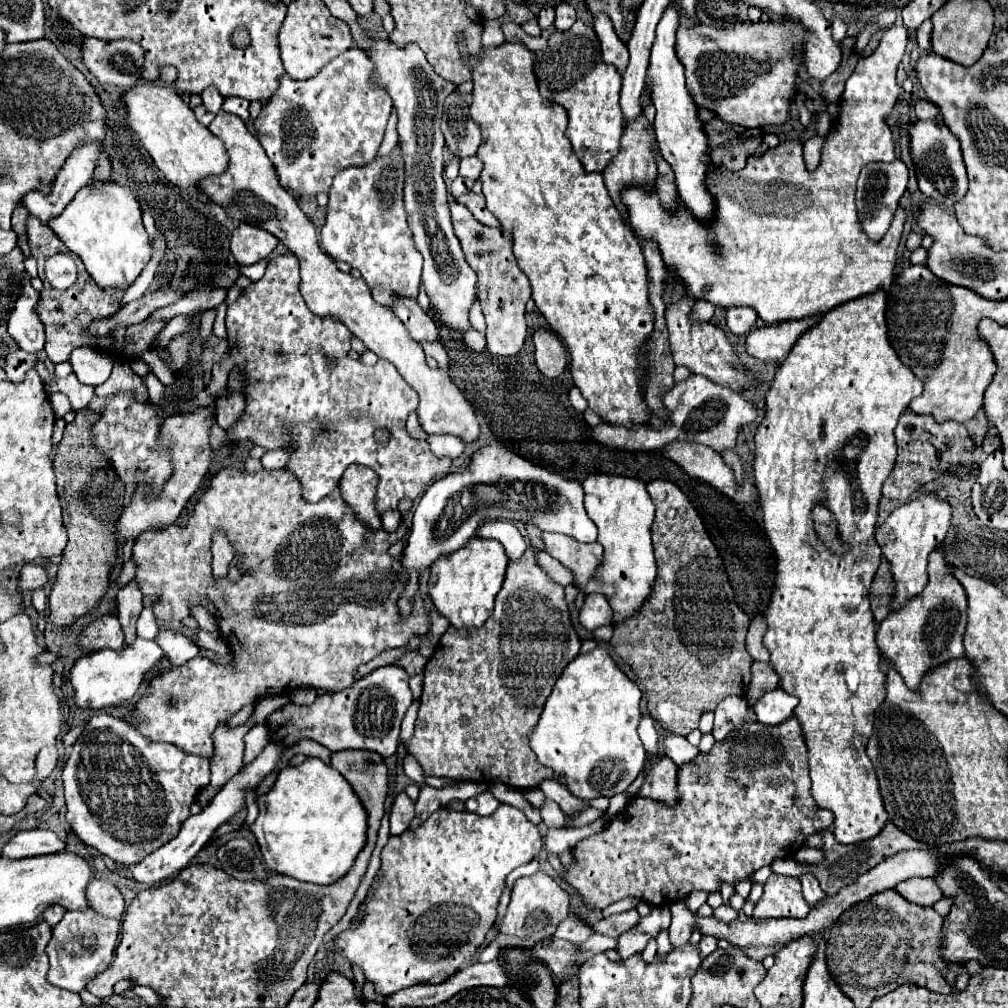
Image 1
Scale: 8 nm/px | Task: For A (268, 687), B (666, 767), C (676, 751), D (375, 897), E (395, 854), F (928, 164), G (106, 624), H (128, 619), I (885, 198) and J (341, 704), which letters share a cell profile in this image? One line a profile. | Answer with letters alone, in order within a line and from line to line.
A
B
C
D E
F
G
H
I
J

